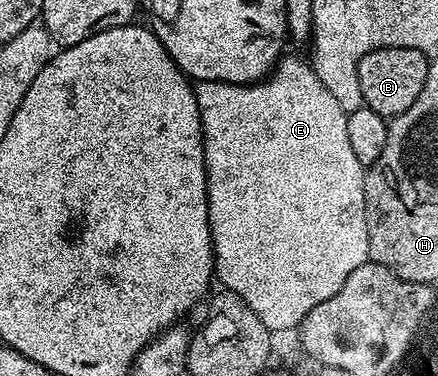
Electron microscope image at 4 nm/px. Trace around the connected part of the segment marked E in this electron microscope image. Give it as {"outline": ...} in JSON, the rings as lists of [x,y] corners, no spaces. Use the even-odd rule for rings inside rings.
{"outline":[[[285,56],[272,69],[267,79],[261,79],[255,83],[247,85],[235,85],[230,81],[196,81],[194,88],[196,91],[196,102],[198,103],[198,111],[200,112],[200,121],[204,125],[204,170],[208,176],[208,221],[212,224],[212,252],[216,254],[216,267],[214,270],[218,281],[221,281],[223,288],[230,293],[236,293],[248,304],[250,311],[254,311],[254,315],[258,315],[258,319],[262,319],[262,323],[266,323],[266,327],[273,331],[279,329],[295,330],[302,323],[302,319],[314,309],[318,307],[318,303],[326,303],[326,299],[330,299],[330,295],[334,295],[339,287],[345,283],[349,277],[350,271],[356,270],[369,260],[369,233],[368,233],[368,212],[365,207],[365,172],[366,167],[359,163],[358,157],[351,150],[349,132],[346,123],[348,122],[348,114],[344,108],[339,106],[338,99],[334,99],[334,95],[330,95],[330,91],[326,91],[322,79],[318,79],[318,75],[312,70],[311,64],[307,60],[299,61],[296,57]]]}

